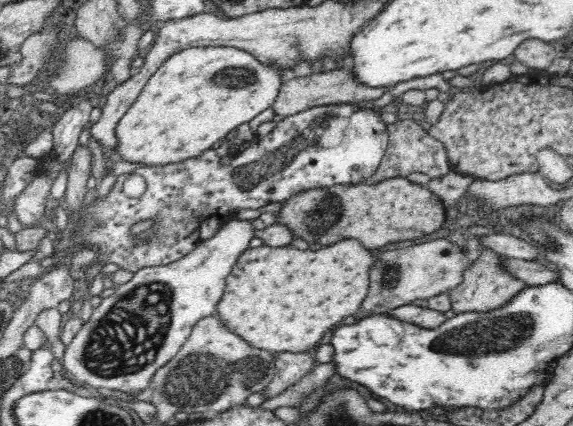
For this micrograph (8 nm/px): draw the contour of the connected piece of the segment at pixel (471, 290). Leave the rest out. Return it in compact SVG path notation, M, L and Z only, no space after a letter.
M479 246L476 257L472 259L470 266L463 273L463 280L460 285L448 291L451 299L452 309L455 313L464 313L464 311L492 311L504 305L512 299L516 293L520 293L527 286L521 279L514 277L505 267L503 261L504 255L496 253L489 247Z

